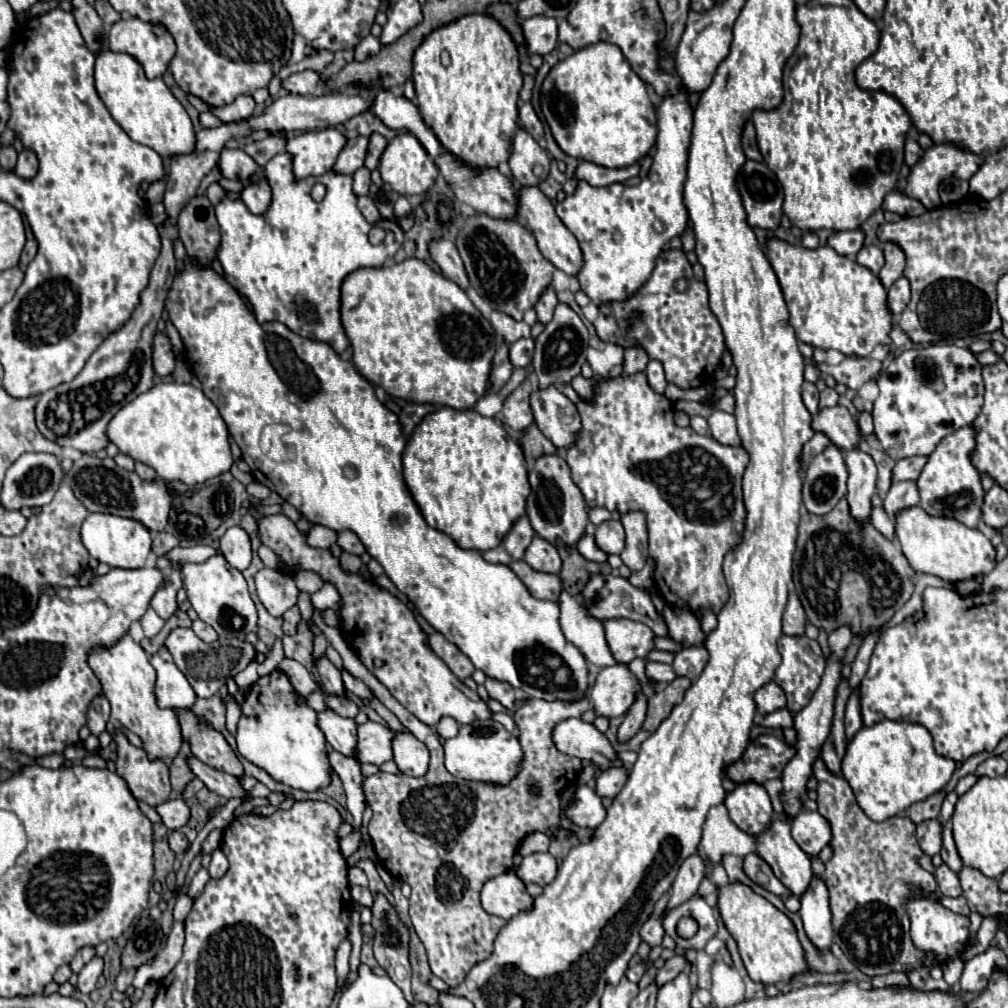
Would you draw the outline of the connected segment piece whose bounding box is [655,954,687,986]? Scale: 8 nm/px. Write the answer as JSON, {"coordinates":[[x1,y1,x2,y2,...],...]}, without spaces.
{"coordinates":[[673,956,671,960,667,960,665,962,665,966,657,972,657,986,661,986,661,984,667,984,669,980,673,980,679,972,683,972,687,968,687,960,683,958,683,956]]}

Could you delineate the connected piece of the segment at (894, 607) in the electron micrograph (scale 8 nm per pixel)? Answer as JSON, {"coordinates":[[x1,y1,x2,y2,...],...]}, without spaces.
{"coordinates":[[843,498,829,514,803,514,797,550,793,556,793,582,807,620,827,632,849,624,853,634,881,628,913,594,913,568,903,552,883,538,871,524,859,528,849,516]]}

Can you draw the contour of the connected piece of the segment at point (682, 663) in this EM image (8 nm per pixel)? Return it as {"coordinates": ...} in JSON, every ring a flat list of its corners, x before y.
{"coordinates":[[689,646,675,654,673,670,677,676,697,680,697,676,701,676,701,672,703,672,707,660,709,660,709,654,703,646]]}

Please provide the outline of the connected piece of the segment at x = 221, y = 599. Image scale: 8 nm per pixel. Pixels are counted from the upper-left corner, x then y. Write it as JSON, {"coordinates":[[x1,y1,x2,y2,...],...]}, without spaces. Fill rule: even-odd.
{"coordinates":[[219,552,205,562,185,564,181,568,181,574,193,610,205,624,215,628,221,640,231,640,231,638,241,640,245,634,257,630,257,610,247,592,247,582,243,574,231,568]]}

